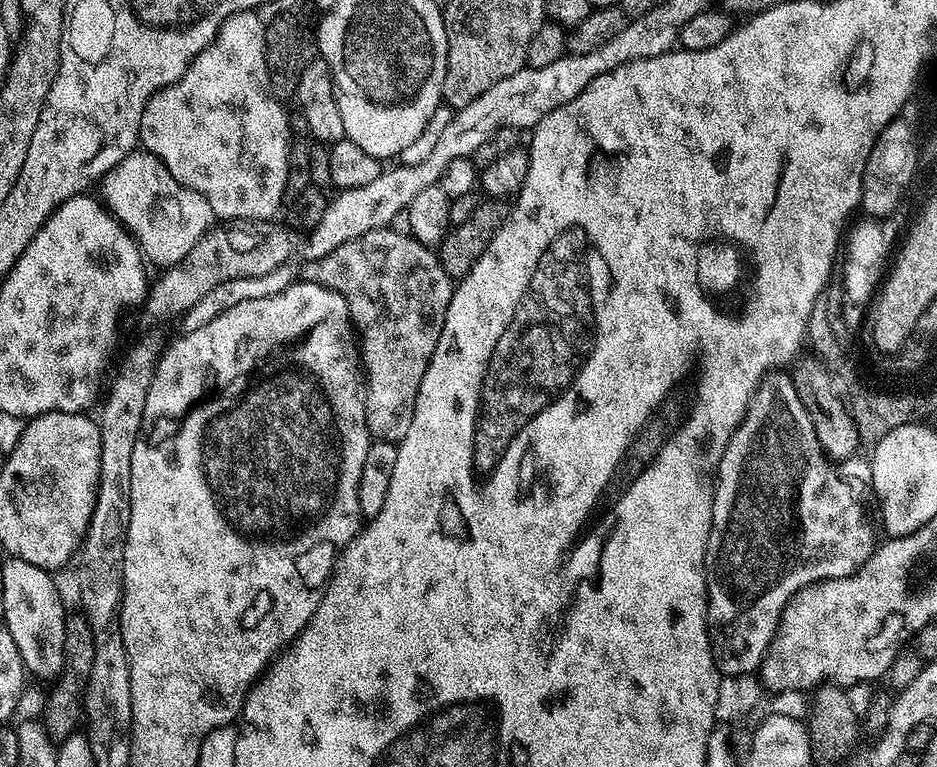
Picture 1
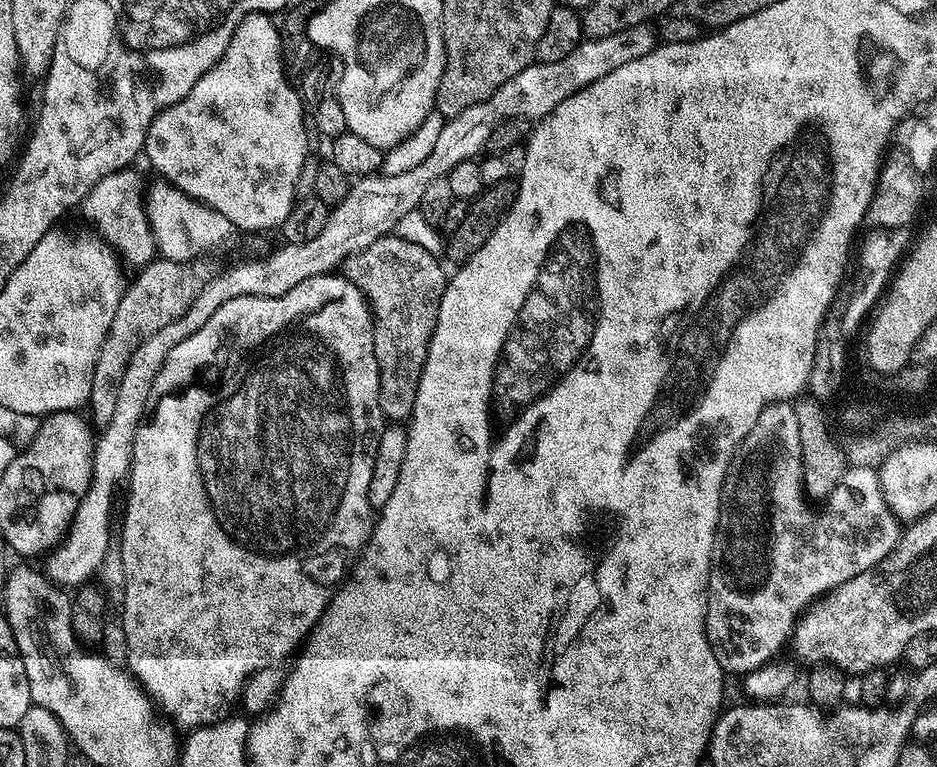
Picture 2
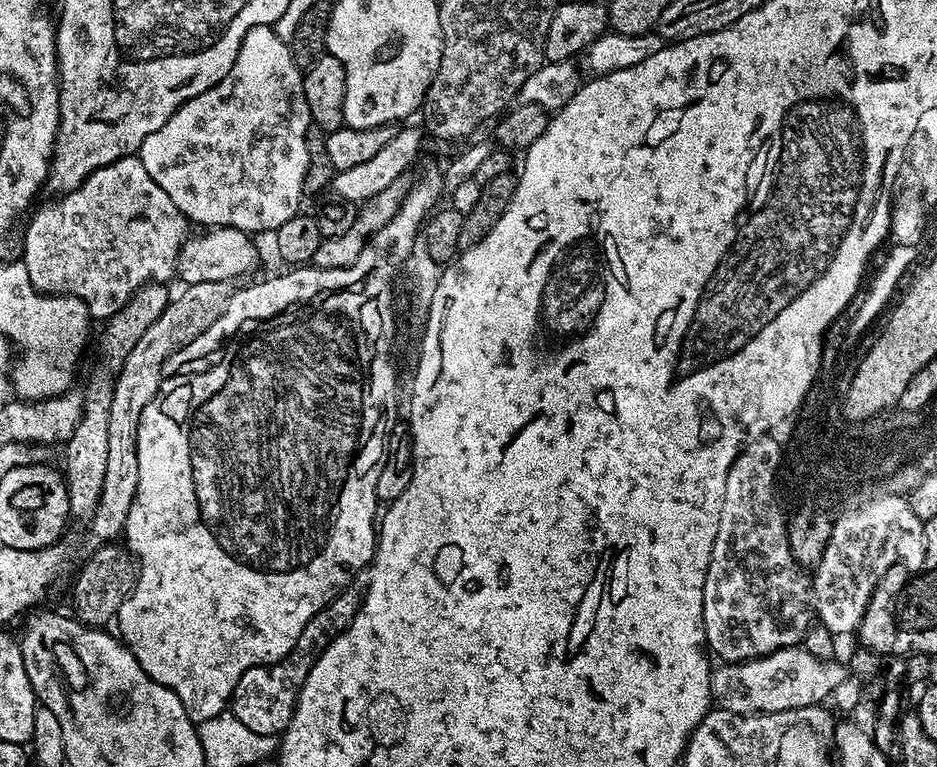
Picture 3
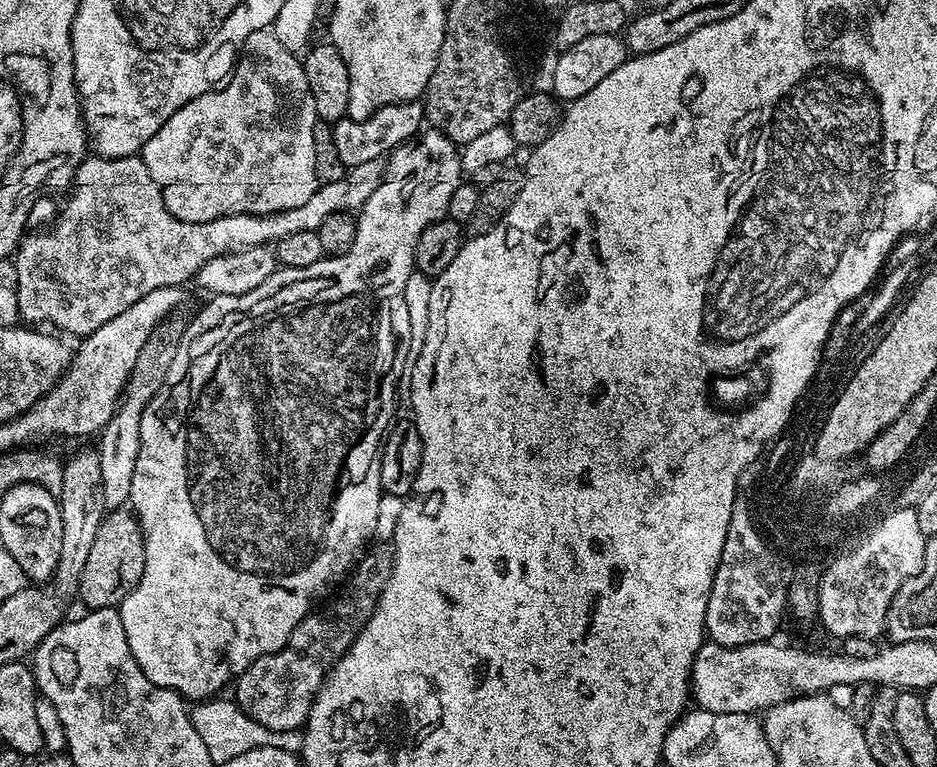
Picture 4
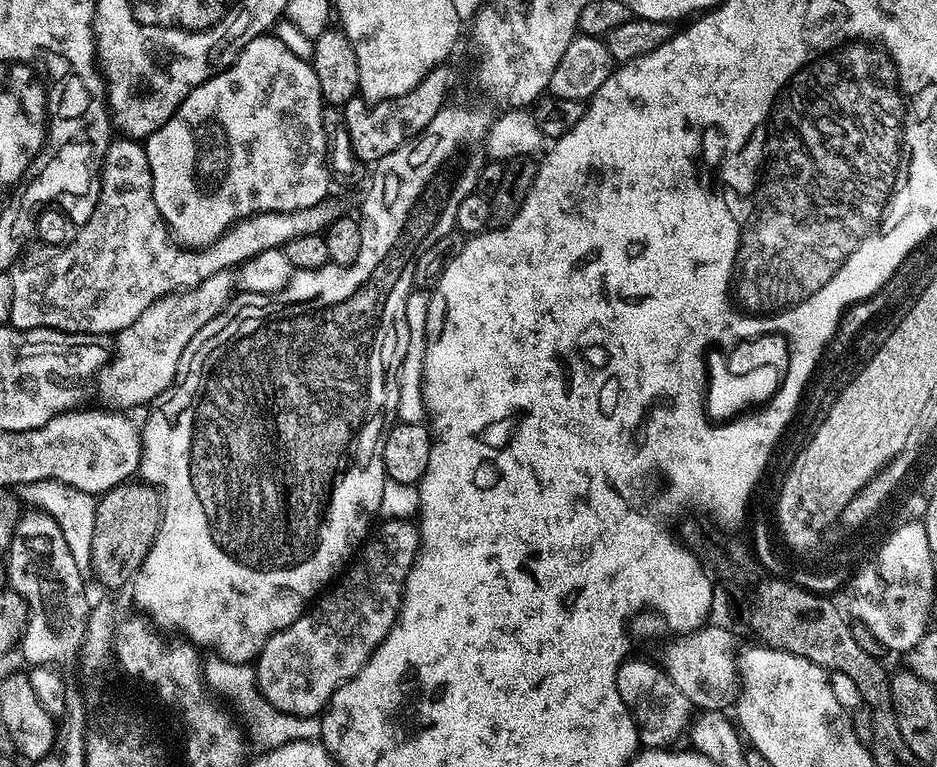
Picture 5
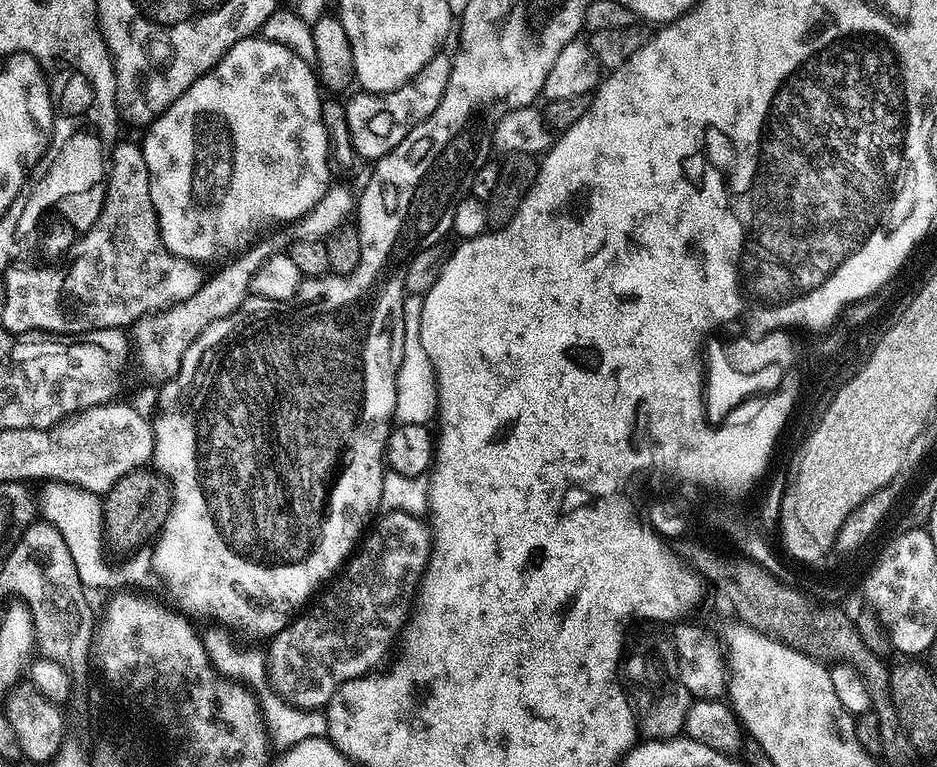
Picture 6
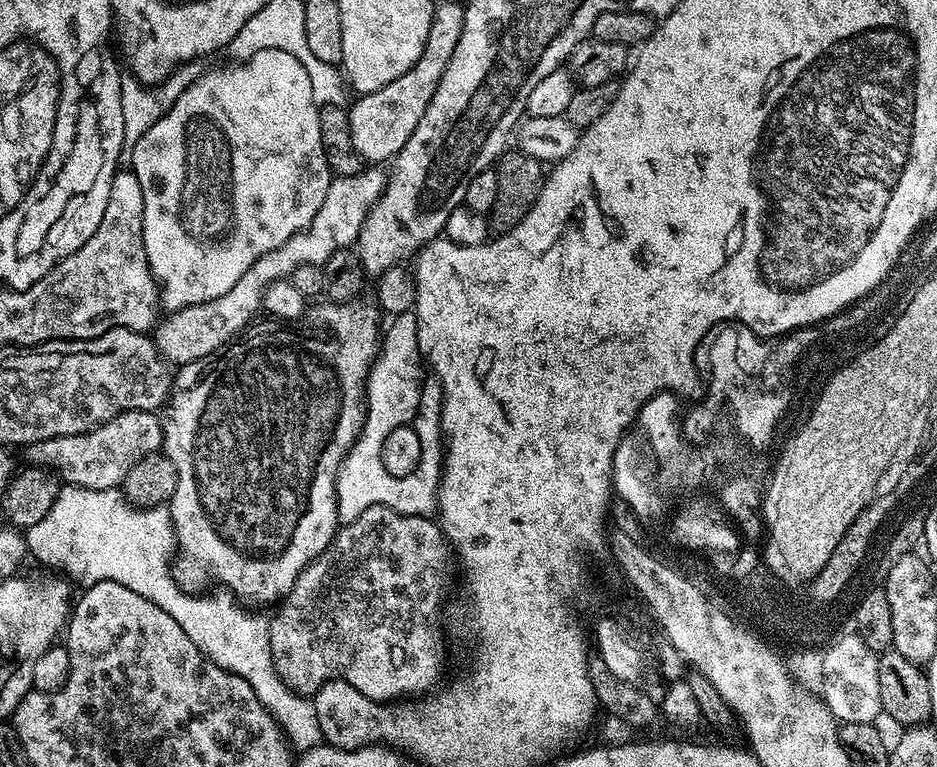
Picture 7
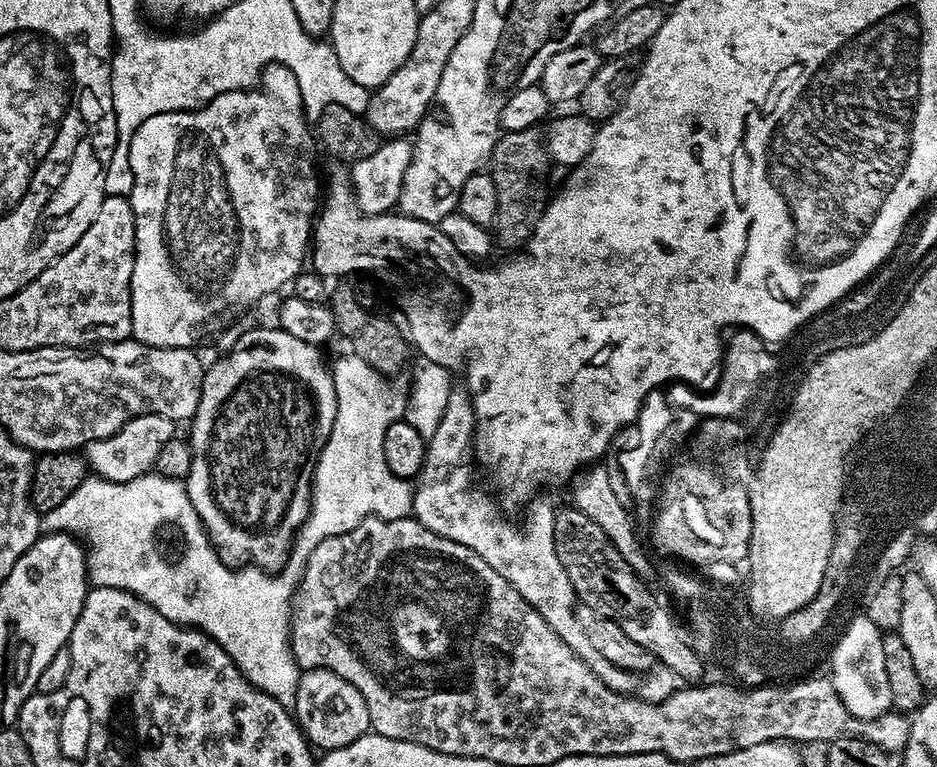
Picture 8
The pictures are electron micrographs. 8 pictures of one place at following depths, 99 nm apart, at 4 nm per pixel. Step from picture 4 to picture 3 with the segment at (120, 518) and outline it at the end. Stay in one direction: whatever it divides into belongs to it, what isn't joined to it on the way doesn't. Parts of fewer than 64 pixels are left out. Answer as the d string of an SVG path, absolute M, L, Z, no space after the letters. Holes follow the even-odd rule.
M104 542L100 548L80 568L76 581L72 584L72 608L74 616L89 628L103 629L120 615L122 602L136 585L138 571L127 547L116 542Z

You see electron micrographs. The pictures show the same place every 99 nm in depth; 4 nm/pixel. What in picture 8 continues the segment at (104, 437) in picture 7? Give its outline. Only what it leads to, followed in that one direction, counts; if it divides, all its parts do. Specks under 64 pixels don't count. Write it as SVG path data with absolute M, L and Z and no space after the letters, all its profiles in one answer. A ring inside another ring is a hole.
M146 414L136 416L122 430L110 434L105 440L95 440L85 444L82 455L88 462L89 469L103 480L112 482L130 482L139 476L147 476L155 469L158 454L162 454L162 446L174 438L174 421L162 414Z

